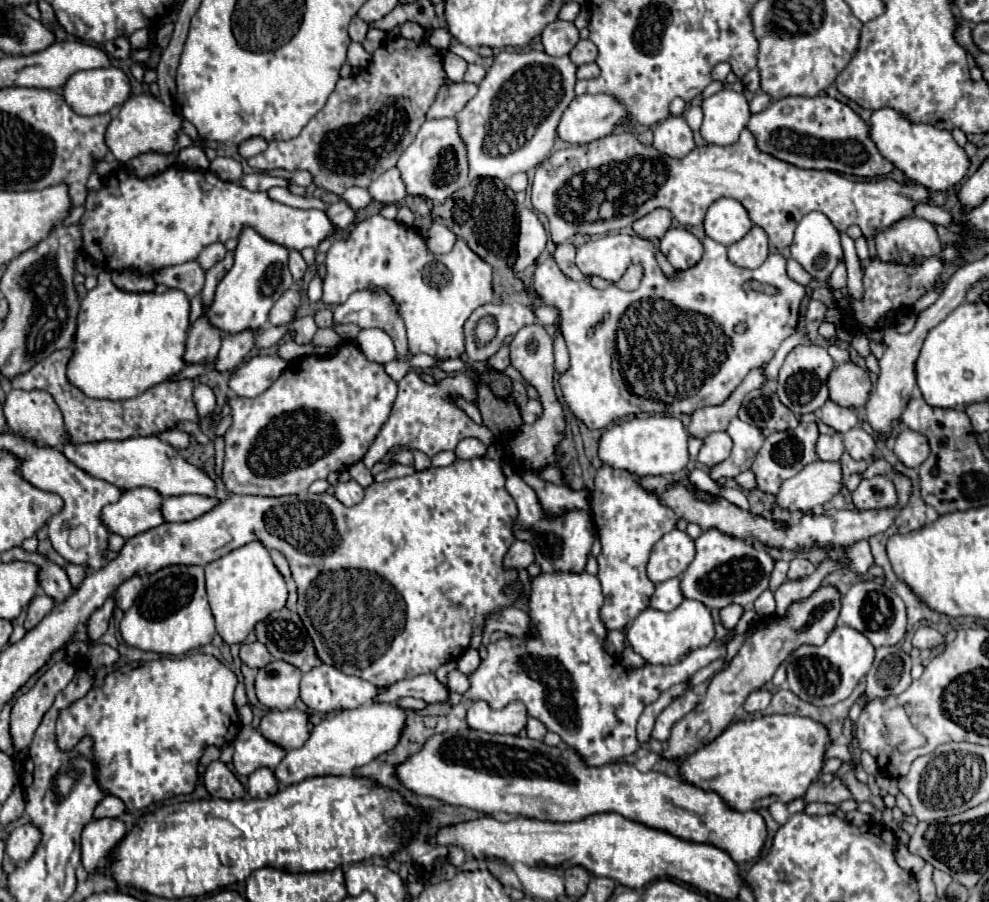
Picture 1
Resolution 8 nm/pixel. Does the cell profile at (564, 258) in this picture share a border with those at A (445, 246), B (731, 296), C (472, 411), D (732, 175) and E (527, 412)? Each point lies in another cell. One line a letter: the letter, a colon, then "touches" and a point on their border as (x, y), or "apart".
A: apart
B: touches (576, 266)
C: apart
D: touches (563, 242)
E: apart

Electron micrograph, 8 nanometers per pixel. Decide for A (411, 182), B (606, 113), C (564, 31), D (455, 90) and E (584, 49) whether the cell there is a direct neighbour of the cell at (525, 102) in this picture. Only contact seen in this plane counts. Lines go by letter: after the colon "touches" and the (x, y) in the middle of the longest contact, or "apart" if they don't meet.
A: touches (465, 148)
B: touches (562, 115)
C: touches (554, 55)
D: touches (467, 102)
E: touches (573, 61)

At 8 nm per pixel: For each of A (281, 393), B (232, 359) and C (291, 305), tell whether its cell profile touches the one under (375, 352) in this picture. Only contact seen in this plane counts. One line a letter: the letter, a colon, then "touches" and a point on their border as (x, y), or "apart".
A: touches (365, 354)
B: apart
C: apart

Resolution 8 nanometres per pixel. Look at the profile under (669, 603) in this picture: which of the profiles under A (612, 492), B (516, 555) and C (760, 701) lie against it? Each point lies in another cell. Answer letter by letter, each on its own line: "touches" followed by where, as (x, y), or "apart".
A: touches (651, 596)
B: apart
C: apart

